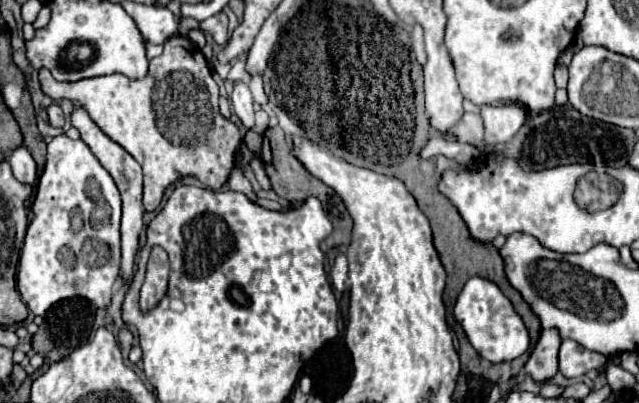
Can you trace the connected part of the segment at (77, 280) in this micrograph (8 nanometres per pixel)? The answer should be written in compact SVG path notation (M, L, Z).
M59 135L53 141L49 141L47 145L47 161L43 167L43 173L39 177L37 183L37 193L35 193L35 201L33 201L33 219L27 227L27 235L25 235L25 245L21 249L21 257L19 257L19 265L17 265L17 289L23 297L23 301L27 303L27 307L35 313L35 315L45 315L45 311L61 301L63 297L85 297L87 301L91 301L97 309L107 309L111 305L111 293L113 293L113 283L119 277L119 265L121 265L121 251L119 251L119 221L121 221L121 197L119 197L119 189L115 185L115 181L111 179L111 175L101 167L101 163L97 161L97 157L91 153L91 149L79 139L73 141L67 135Z

